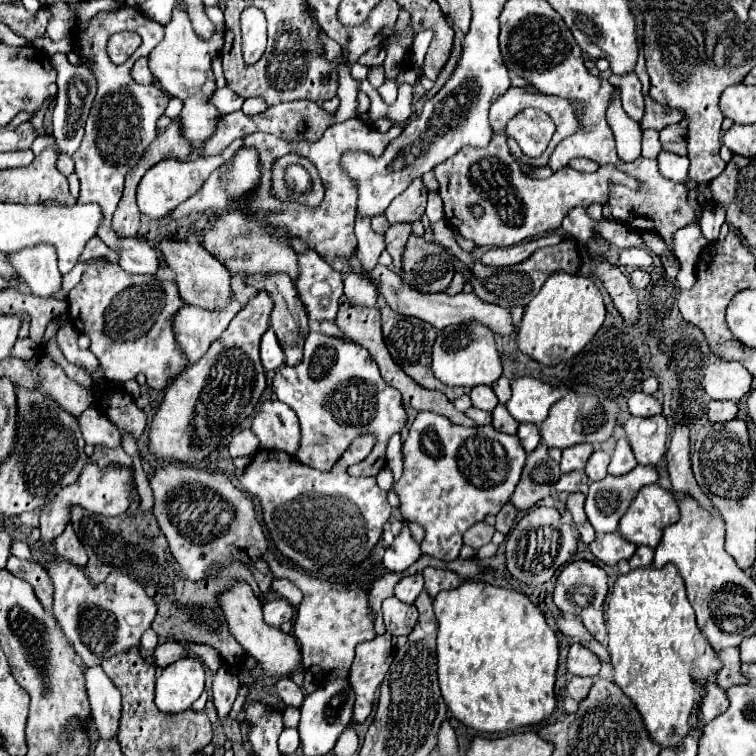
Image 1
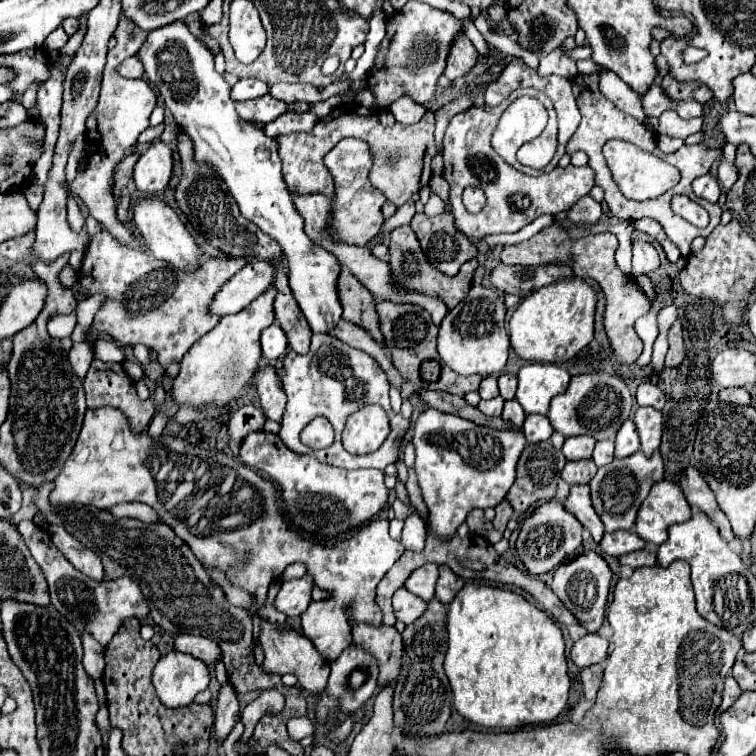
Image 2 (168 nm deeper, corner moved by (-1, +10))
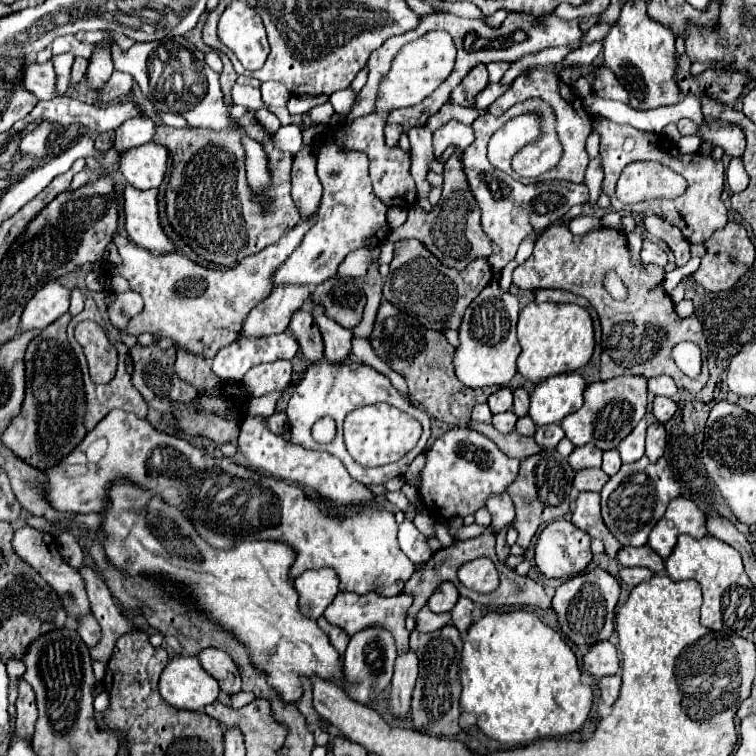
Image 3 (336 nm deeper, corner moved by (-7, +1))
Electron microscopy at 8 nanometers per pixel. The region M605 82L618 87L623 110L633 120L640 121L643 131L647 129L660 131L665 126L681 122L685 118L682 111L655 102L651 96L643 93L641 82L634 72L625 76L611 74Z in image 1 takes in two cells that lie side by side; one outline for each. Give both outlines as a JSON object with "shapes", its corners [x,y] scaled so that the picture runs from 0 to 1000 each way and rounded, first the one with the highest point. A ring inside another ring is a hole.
{"shapes":[[[[839,95],[827,101],[812,101],[808,98],[800,108],[817,115],[823,132],[823,142],[829,153],[840,160],[847,160],[853,148],[853,123],[849,122],[848,108]]],[[[853,124],[853,148],[847,159],[851,173],[864,171],[877,172],[880,167],[901,161],[906,156],[905,149],[897,144],[881,142],[880,138],[866,135],[861,127]]]]}

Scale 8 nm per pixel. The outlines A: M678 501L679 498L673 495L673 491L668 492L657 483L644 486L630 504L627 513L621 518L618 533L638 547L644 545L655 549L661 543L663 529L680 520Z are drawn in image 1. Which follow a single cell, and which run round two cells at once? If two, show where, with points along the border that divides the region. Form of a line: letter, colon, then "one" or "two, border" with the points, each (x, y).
A: one

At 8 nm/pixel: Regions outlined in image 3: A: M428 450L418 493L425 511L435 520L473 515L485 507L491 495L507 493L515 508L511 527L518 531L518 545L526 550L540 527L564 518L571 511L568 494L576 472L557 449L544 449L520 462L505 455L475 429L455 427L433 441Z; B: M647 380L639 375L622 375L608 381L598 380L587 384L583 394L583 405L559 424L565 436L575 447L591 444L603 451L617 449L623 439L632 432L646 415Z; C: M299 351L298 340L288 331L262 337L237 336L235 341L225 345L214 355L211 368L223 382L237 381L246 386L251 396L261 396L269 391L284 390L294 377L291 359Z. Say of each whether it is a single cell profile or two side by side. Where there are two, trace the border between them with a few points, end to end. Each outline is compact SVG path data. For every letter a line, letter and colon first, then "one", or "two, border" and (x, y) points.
A: two, border (520, 462), (516, 476), (507, 485), (505, 492)
B: one
C: two, border (290, 360), (276, 359), (270, 362), (255, 364), (241, 379)

